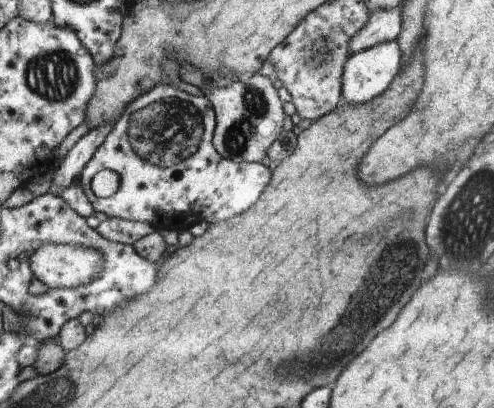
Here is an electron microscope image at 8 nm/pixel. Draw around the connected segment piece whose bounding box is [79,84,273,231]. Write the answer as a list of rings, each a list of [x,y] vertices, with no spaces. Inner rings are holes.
[[[157,85],[157,88],[143,93],[126,106],[121,118],[115,122],[112,133],[82,170],[79,182],[94,209],[108,217],[145,221],[157,229],[171,228],[176,231],[191,226],[193,222],[211,224],[229,220],[257,204],[273,173],[265,164],[249,161],[238,163],[225,158],[213,144],[215,132],[216,110],[212,99],[205,94],[193,96],[175,86]],[[105,169],[113,170],[120,176],[120,189],[109,198],[98,197],[92,189],[93,177]]]

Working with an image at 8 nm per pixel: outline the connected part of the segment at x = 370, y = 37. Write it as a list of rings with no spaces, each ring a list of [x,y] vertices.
[[[396,6],[391,10],[371,11],[368,24],[352,40],[354,54],[380,42],[396,39],[401,30],[400,8],[401,6]]]

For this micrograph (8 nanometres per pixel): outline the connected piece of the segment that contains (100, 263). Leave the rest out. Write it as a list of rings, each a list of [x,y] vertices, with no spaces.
[[[77,243],[45,245],[29,258],[34,276],[51,289],[82,287],[100,277],[104,270],[104,254],[94,246]]]

